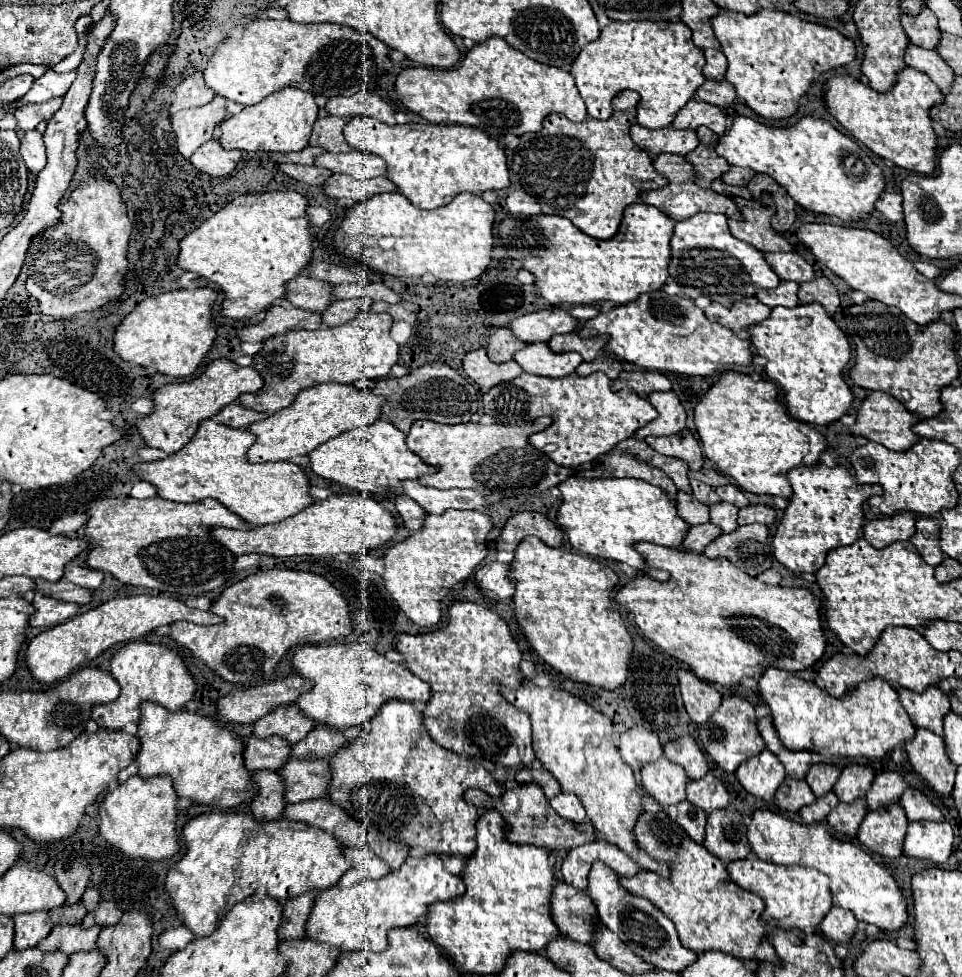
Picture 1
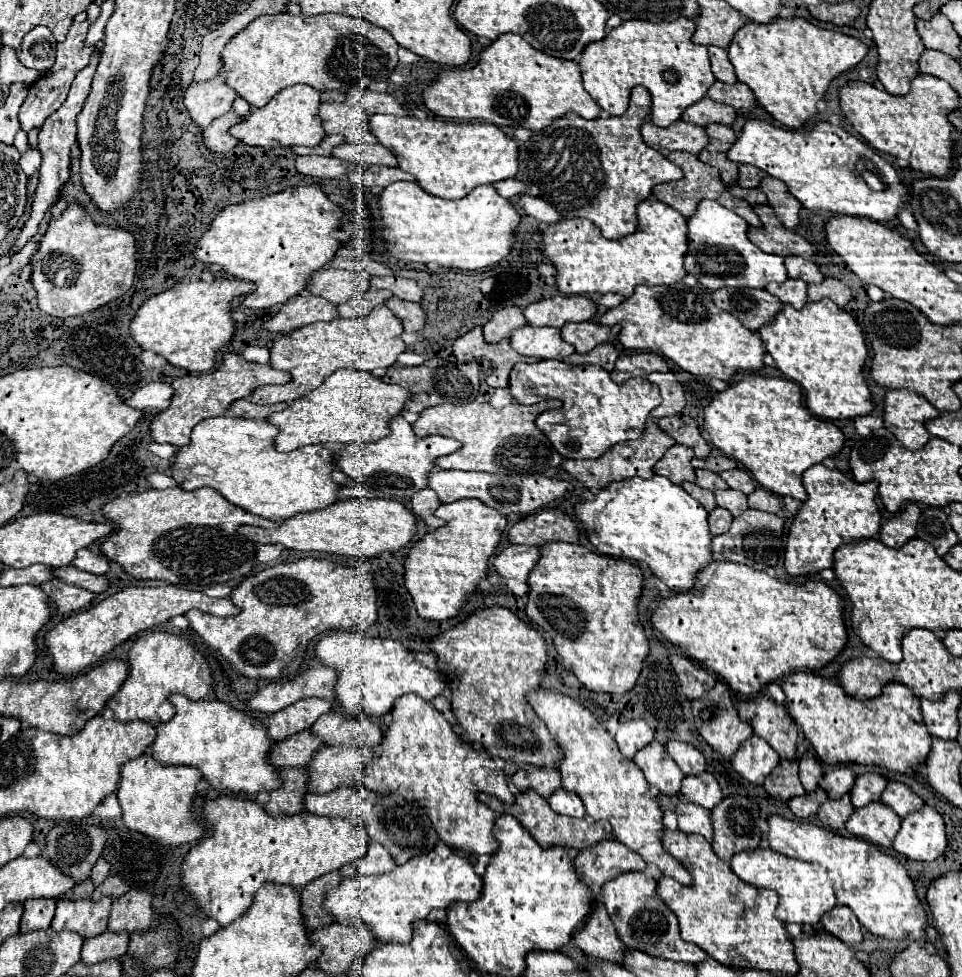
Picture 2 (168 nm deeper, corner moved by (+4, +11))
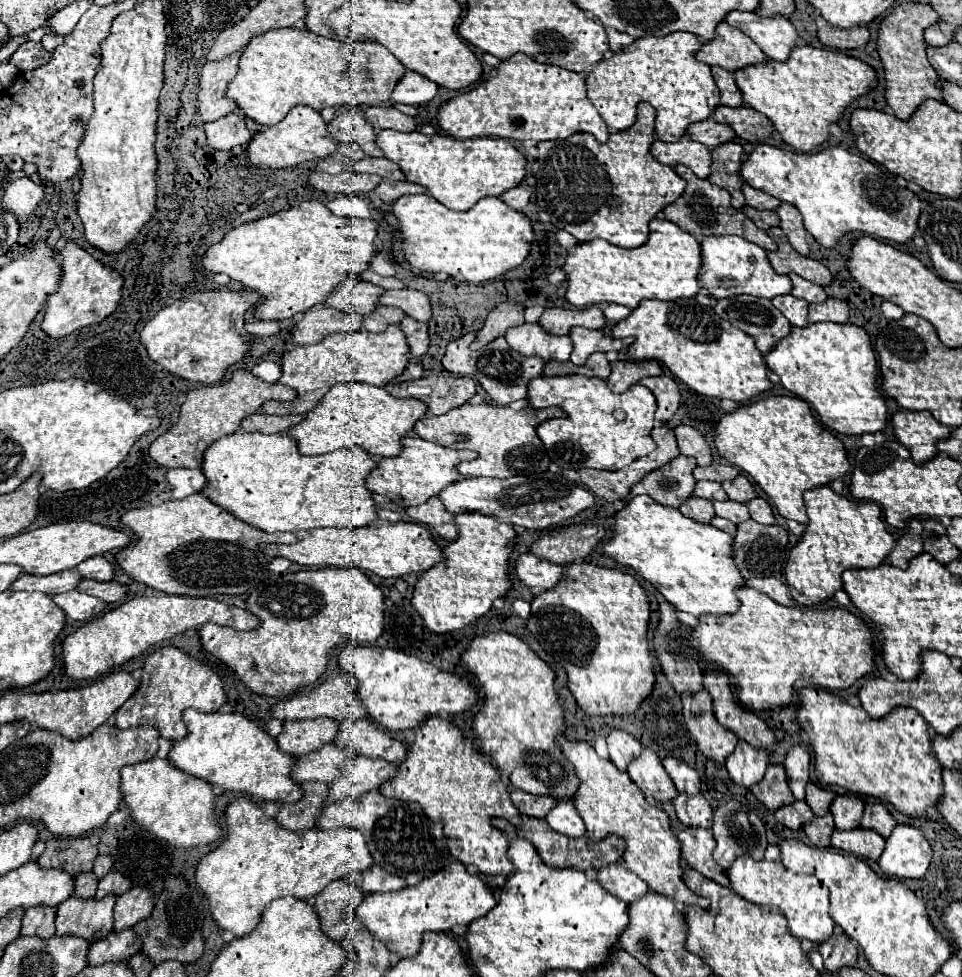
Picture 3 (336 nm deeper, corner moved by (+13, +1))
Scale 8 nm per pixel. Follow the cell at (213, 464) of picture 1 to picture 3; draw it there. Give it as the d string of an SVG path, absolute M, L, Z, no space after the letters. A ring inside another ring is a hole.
M236 431L226 437L216 439L206 451L202 459L202 473L206 477L206 485L202 495L206 495L212 503L230 511L238 519L258 527L266 533L276 531L310 531L318 527L362 527L376 519L376 505L372 501L372 493L364 487L364 477L376 467L376 461L362 449L348 447L332 453L304 457L298 453L296 441L286 433L280 435L264 435L264 433L246 433Z

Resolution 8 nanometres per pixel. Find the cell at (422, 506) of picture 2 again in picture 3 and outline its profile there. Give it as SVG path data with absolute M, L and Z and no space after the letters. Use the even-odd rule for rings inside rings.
M430 497L430 501L416 505L416 507L408 507L406 515L410 521L424 525L426 529L434 531L436 535L440 535L446 541L456 539L456 525L454 525L454 515L448 513L444 509L444 505L440 503L438 497Z

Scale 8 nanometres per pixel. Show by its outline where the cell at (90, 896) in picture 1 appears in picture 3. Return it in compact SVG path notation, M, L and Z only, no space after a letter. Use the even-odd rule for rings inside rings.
M98 855L96 861L94 861L92 873L100 879L100 877L104 877L104 875L110 871L110 867L112 867L112 857L108 857L108 855Z

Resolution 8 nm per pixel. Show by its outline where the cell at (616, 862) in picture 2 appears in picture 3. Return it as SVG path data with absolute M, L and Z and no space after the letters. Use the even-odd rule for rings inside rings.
M620 861L616 865L606 865L598 869L596 879L608 893L620 897L624 903L630 903L648 891L648 885L632 871L628 871Z

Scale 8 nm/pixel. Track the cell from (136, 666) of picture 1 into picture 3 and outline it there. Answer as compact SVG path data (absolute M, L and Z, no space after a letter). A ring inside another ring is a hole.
M160 647L150 653L142 665L142 679L138 691L116 711L114 725L118 729L152 725L164 739L182 739L186 727L182 723L182 711L192 707L198 711L218 711L226 703L226 693L220 677L200 661L176 647Z

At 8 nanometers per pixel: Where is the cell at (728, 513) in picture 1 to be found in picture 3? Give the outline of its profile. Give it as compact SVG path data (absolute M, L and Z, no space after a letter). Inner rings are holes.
M714 501L712 505L714 505L714 511L716 511L718 517L724 517L724 519L736 523L736 525L742 523L742 521L746 521L750 517L748 507L744 503L736 503L736 501L724 501L724 503L720 503L720 501Z

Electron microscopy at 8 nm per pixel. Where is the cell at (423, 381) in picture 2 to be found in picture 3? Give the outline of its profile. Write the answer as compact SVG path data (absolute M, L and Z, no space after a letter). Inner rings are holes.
M428 375L392 385L394 397L414 397L428 405L428 415L444 415L454 407L462 407L476 393L476 383L470 377Z

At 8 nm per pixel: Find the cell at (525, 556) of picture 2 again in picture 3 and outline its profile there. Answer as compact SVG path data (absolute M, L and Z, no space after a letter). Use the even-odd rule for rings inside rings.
M524 553L516 559L514 571L516 571L518 581L522 585L526 585L528 589L534 589L534 593L550 589L562 577L560 565L554 565L550 561L534 557L530 553Z

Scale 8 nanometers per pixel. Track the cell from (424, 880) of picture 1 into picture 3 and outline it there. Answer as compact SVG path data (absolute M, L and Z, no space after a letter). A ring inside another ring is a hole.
M452 861L440 873L424 877L414 887L390 893L366 893L360 907L350 907L360 919L362 929L388 945L394 957L412 957L420 949L426 931L450 931L454 925L468 925L486 915L496 905L490 887L474 873L468 873L460 861Z

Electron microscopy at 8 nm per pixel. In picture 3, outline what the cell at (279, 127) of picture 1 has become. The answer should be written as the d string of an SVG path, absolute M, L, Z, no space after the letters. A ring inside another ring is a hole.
M296 105L292 107L292 111L288 111L288 115L272 125L272 127L264 127L262 131L258 131L252 141L246 147L248 153L248 161L252 161L252 165L266 165L266 167L292 167L304 161L314 161L314 159L322 159L328 157L336 151L338 143L330 137L330 133L326 131L326 123L320 117L320 113L308 105Z

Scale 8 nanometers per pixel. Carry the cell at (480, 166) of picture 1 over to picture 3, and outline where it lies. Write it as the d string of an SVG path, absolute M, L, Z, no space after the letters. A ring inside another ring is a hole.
M382 129L376 137L376 145L384 151L386 159L402 169L408 181L426 187L436 201L454 211L466 211L478 199L488 195L498 197L516 187L524 177L526 159L506 139L452 139L442 133L424 135L420 131L400 133Z

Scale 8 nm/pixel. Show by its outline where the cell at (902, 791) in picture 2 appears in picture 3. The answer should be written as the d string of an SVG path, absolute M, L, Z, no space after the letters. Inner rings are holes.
M874 801L874 803L868 803L868 805L866 805L864 817L862 817L860 825L866 827L866 829L878 831L882 837L888 837L888 835L892 833L892 829L894 829L896 821L894 821L892 813L886 809L886 805Z

